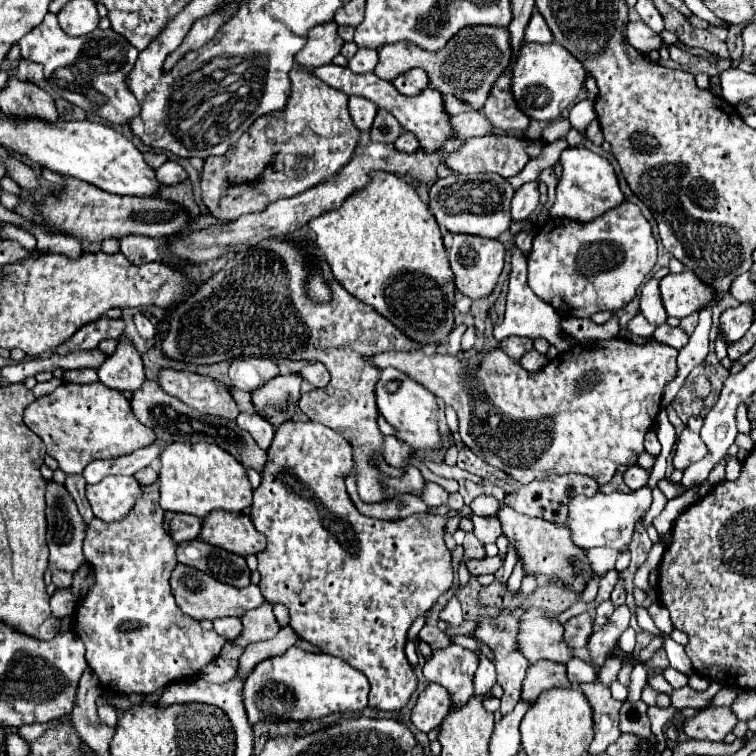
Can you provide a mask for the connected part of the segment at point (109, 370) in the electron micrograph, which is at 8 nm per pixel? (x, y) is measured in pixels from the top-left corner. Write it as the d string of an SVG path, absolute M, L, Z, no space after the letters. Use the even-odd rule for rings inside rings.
M126 337L118 339L116 351L100 365L98 375L104 385L122 393L124 391L134 393L146 381L142 357L136 351L134 343Z

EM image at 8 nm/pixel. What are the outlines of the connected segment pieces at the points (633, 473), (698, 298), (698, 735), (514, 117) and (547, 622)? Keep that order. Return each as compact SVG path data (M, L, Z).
M632 465L632 467L628 467L628 469L624 471L624 483L626 483L632 491L640 489L642 485L646 485L646 481L648 481L648 471L644 471L644 469L638 467L638 465Z
M690 269L666 275L660 281L660 293L668 315L678 319L704 309L714 299L714 289L702 283Z
M708 707L682 723L682 731L696 741L724 741L726 733L734 729L738 717L732 707Z
M514 59L510 61L506 73L502 73L496 81L494 87L490 89L490 95L484 103L484 113L490 119L490 123L496 129L520 129L526 131L530 119L526 119L526 115L522 115L522 111L518 111L516 103L514 103L514 95L510 95L510 75L512 75L512 65Z
M534 617L522 623L518 645L530 663L538 659L550 659L566 663L572 659L572 651L564 641L564 625L558 619Z

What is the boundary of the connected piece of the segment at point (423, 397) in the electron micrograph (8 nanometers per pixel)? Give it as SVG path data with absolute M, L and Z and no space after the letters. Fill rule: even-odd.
M384 369L380 373L380 379L378 379L374 391L376 391L378 411L394 427L396 439L410 445L416 451L434 451L434 453L438 453L442 449L442 437L438 433L436 397L426 387L422 387L420 383L416 383L414 379L410 379L408 375L404 375L398 369Z

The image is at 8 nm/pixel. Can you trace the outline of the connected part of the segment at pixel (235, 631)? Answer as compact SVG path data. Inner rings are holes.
M222 617L214 621L214 631L224 639L234 641L242 633L242 623L238 617Z

